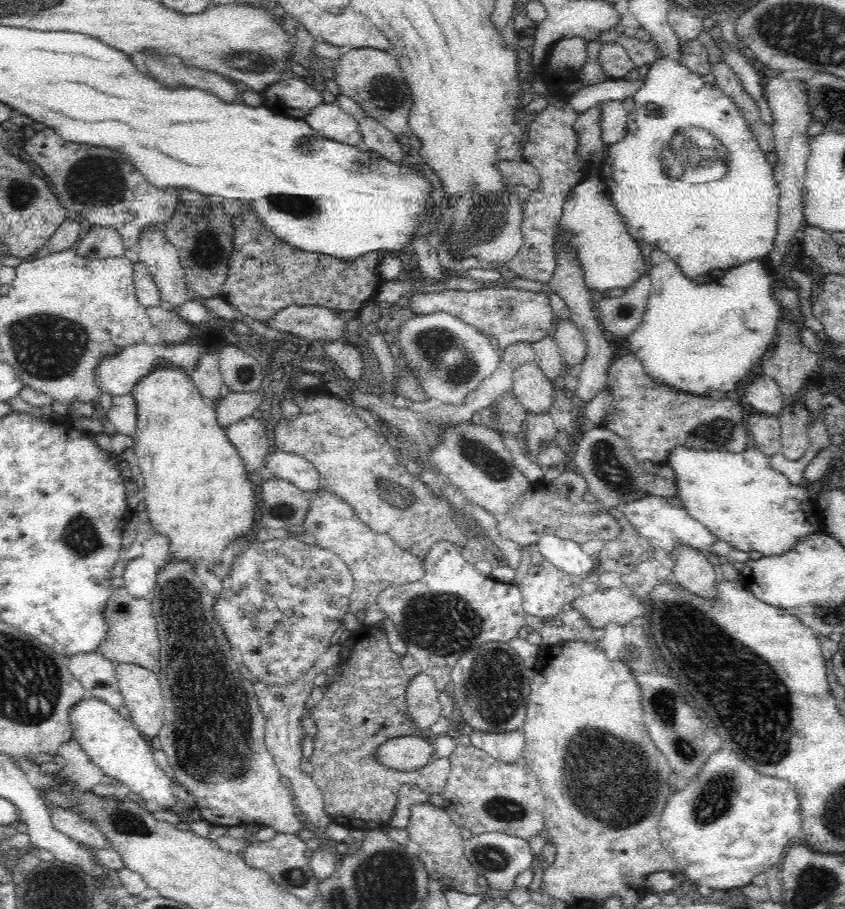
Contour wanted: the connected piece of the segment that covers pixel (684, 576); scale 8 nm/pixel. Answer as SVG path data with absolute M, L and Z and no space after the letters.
M676 546L675 549L678 555L673 557L674 582L702 598L715 599L718 591L713 564L702 552L690 546Z

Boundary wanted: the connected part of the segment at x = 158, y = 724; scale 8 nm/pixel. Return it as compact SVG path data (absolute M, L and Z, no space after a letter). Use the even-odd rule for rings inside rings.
M122 663L115 667L115 675L132 724L151 740L159 733L165 718L158 673L143 666Z

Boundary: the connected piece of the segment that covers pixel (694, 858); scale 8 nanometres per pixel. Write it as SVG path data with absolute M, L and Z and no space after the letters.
M720 750L712 754L696 779L668 800L658 832L662 846L692 885L706 886L714 891L729 891L750 885L756 874L765 872L768 867L779 866L790 840L798 836L801 828L800 802L790 782L758 774L734 752Z

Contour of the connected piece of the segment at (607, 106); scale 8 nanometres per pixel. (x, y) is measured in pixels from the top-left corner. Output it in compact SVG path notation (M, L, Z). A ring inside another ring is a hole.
M608 100L600 102L596 108L600 109L601 139L604 144L616 144L627 134L627 120L629 109L623 101Z

